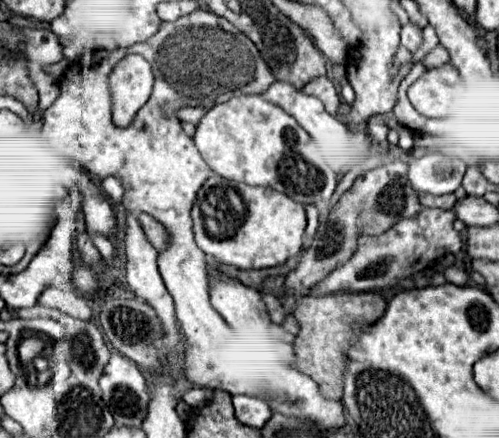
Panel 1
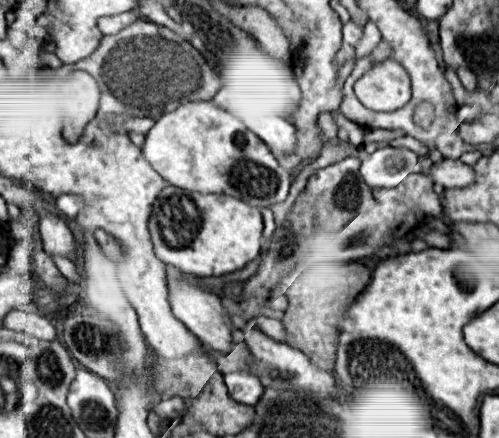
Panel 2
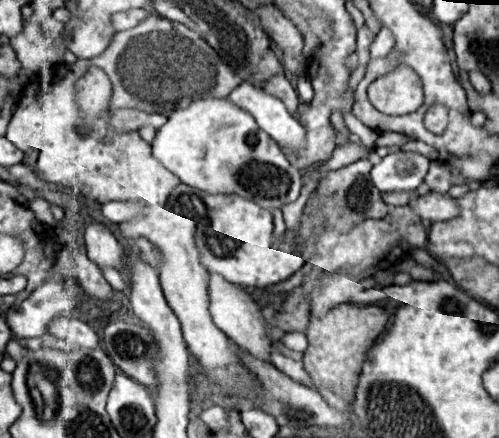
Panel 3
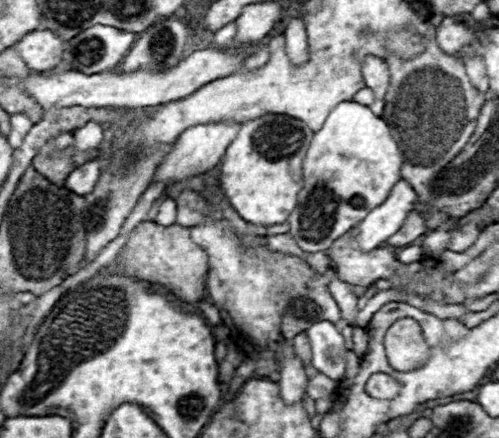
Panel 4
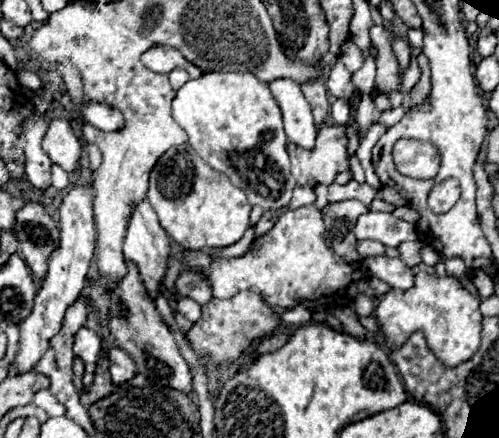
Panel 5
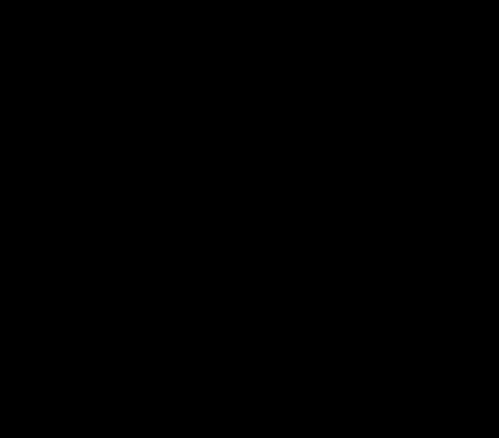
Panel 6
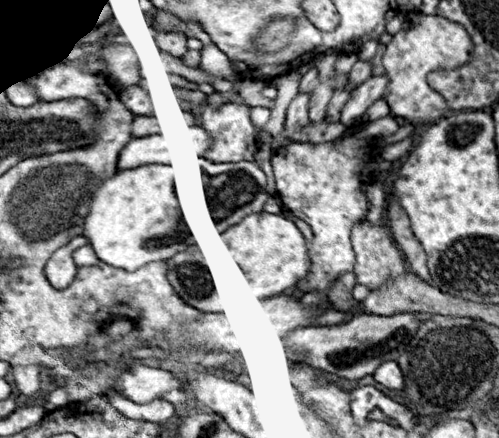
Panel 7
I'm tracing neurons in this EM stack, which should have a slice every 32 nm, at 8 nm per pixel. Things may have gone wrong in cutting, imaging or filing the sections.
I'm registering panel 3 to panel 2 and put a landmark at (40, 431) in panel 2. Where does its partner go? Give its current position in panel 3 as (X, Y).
(79, 437)

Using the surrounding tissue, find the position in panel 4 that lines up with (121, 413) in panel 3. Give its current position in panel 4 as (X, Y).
(93, 40)

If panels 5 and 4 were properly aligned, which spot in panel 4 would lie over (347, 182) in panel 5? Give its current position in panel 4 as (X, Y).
(352, 294)

